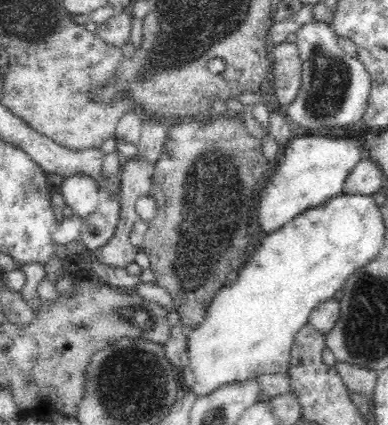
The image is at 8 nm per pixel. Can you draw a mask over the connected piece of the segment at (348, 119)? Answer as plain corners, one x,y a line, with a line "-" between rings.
313,21
304,24
296,32
296,42
300,60
302,61
302,86
295,101
287,108
284,113
296,128
347,128
355,126
367,111
367,106
372,90
371,75
367,73
363,62
357,58
351,58
343,54
343,49
339,47
338,36
332,31
331,25

